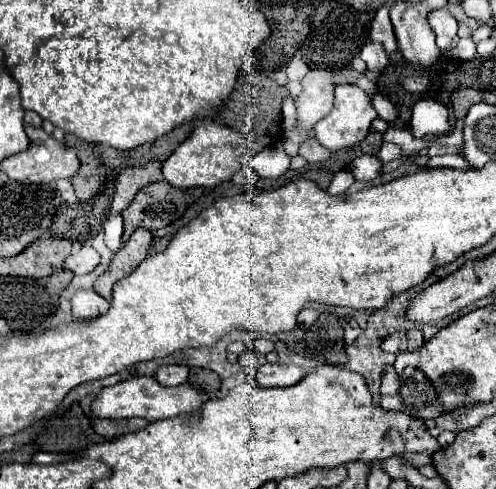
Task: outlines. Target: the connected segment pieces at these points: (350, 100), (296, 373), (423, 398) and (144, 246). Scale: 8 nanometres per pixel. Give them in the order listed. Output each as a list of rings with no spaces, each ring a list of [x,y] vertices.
[[[338,85],[336,93],[334,93],[334,109],[330,111],[330,115],[326,115],[314,127],[316,141],[320,141],[320,145],[324,145],[330,151],[352,147],[352,145],[356,145],[358,141],[362,141],[366,137],[374,117],[376,117],[376,111],[370,103],[370,97],[362,89],[358,89],[356,85]]]
[[[266,363],[258,369],[258,385],[262,389],[268,387],[290,387],[296,385],[306,373],[296,365],[278,365]]]
[[[386,367],[382,375],[380,395],[380,405],[384,409],[402,411],[422,421],[444,413],[430,381],[424,377],[424,373],[412,367],[404,369],[404,373],[396,373],[394,367]]]
[[[136,229],[132,233],[130,241],[124,243],[118,253],[114,253],[112,263],[106,269],[106,273],[94,281],[94,291],[100,293],[102,297],[110,299],[112,285],[116,281],[128,277],[138,267],[138,263],[148,255],[150,243],[152,243],[152,233],[148,229]]]

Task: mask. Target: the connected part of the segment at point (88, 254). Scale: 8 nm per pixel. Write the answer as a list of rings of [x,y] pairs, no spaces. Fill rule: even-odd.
[[[84,243],[80,249],[76,249],[72,255],[66,257],[64,269],[72,271],[74,275],[86,275],[86,273],[90,273],[98,265],[98,261],[100,261],[98,251]]]

